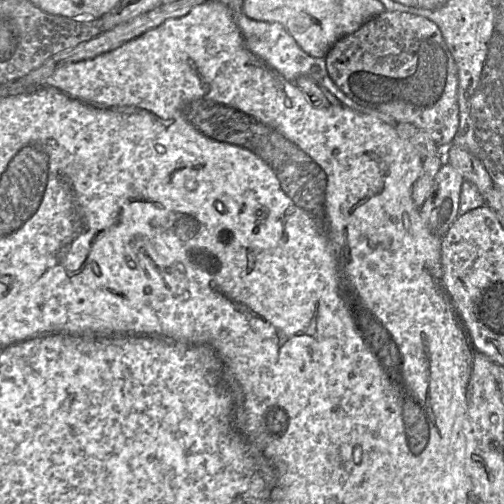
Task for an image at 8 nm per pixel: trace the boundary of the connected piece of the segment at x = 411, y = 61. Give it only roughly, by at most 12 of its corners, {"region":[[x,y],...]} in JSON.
{"region":[[372,18],[325,56],[351,100],[442,150],[458,70],[439,27]]}

